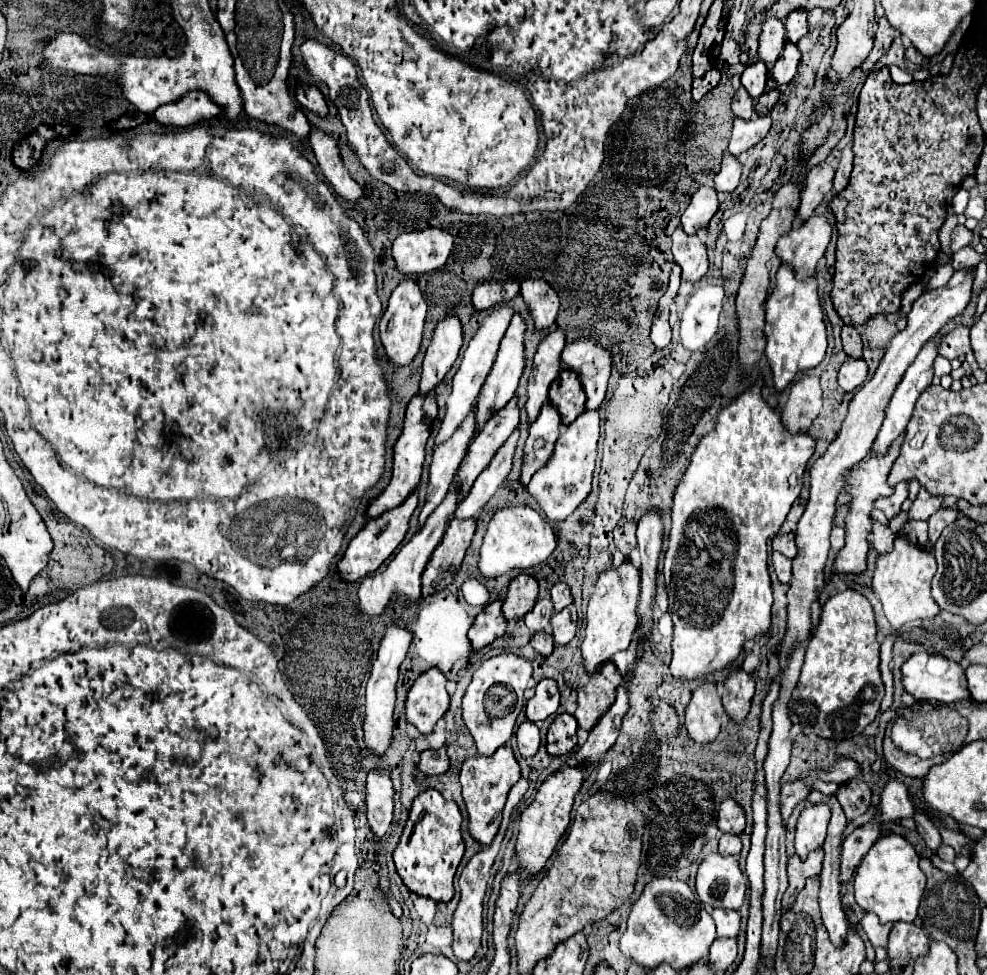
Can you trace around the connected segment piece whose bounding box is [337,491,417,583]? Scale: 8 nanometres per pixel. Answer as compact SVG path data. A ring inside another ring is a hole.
M417 491L411 493L411 497L407 497L407 501L395 509L391 509L389 513L383 513L381 517L369 521L349 543L343 559L337 563L337 569L339 569L339 575L343 581L347 583L353 583L353 581L359 581L371 573L375 573L379 569L379 565L389 559L389 555L399 547L399 543L403 541L407 529L409 529L409 519L413 515L417 507Z

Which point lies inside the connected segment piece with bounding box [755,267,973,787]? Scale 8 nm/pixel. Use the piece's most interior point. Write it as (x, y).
(932, 310)

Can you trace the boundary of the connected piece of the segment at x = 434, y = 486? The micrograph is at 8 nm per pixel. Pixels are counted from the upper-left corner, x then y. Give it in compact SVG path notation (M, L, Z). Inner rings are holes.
M471 413L467 417L467 421L463 421L459 431L455 431L455 435L449 441L435 447L433 463L429 467L427 501L425 501L425 505L423 505L421 513L419 513L419 527L423 527L427 517L437 509L437 505L443 501L443 497L451 489L451 483L453 483L455 473L457 473L457 467L459 467L461 459L465 457L467 447L469 447L471 439L473 439L473 431L475 431L475 423L473 423L473 413Z

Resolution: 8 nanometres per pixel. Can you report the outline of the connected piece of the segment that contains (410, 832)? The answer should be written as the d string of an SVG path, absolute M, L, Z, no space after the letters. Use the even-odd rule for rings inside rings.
M427 789L415 797L403 835L393 851L397 873L413 893L429 897L433 901L451 901L455 871L465 853L461 823L463 815L457 803L445 801L437 789Z

